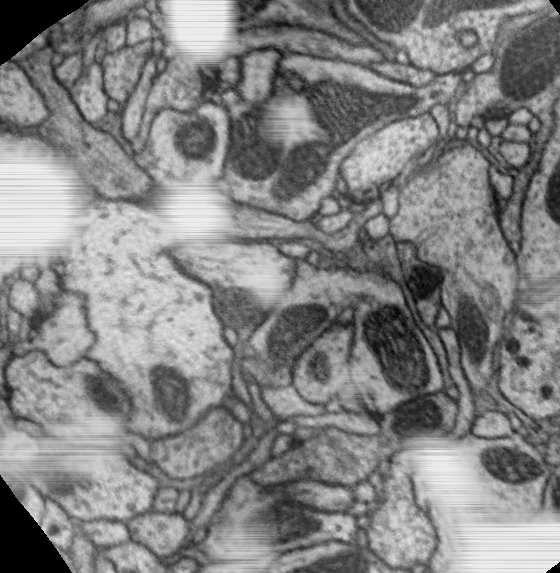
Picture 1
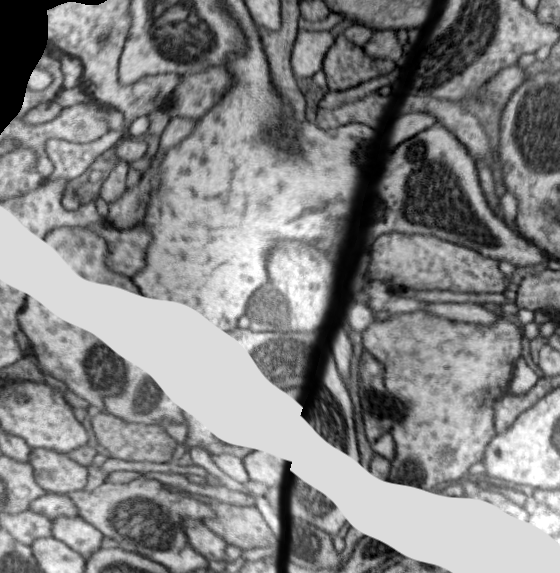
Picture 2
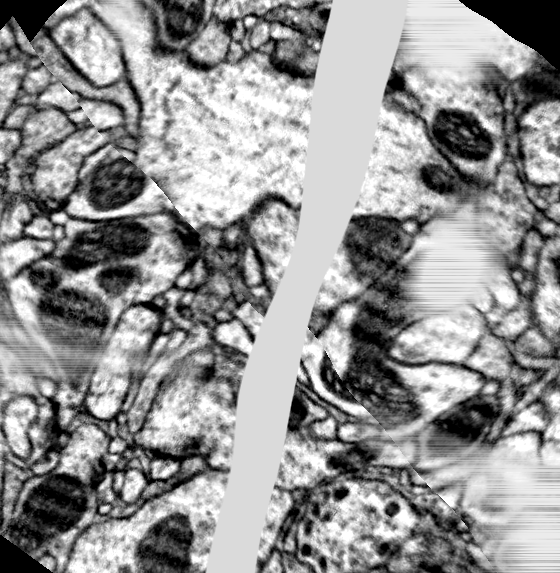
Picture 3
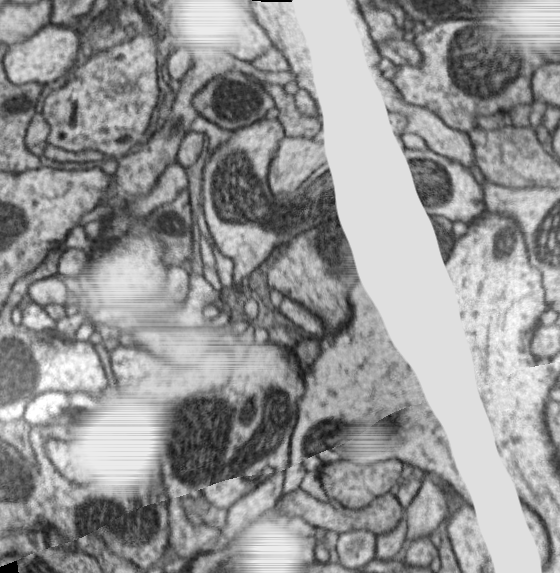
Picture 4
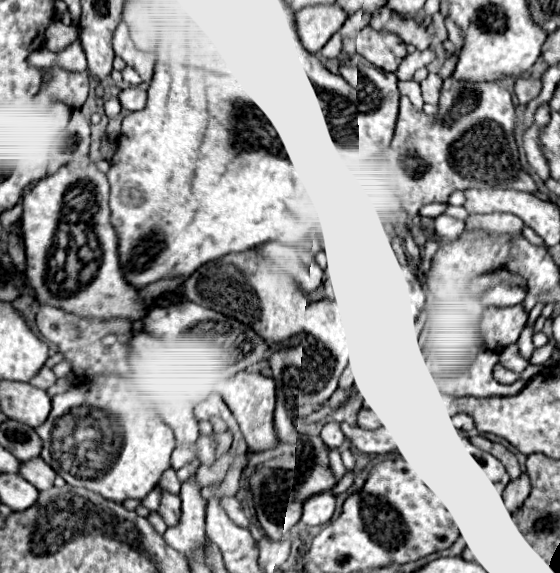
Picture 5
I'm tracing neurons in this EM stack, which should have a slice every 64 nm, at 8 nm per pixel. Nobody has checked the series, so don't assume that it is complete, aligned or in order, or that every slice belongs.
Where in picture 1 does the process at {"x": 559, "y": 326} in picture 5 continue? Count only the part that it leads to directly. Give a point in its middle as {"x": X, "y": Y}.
{"x": 517, "y": 153}

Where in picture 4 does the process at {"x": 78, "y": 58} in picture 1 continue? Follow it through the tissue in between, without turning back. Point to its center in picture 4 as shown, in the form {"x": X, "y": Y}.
{"x": 420, "y": 553}

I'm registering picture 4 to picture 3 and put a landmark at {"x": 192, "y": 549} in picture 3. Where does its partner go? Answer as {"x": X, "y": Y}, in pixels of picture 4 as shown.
{"x": 7, "y": 198}

